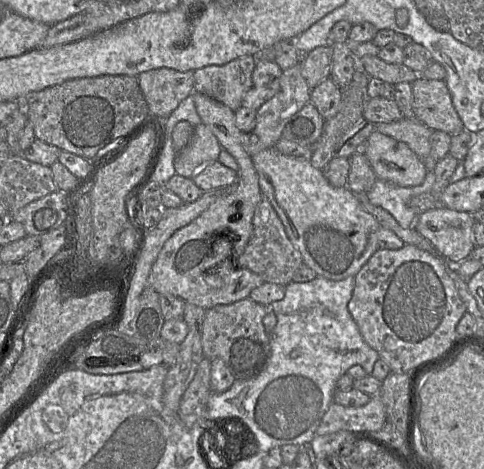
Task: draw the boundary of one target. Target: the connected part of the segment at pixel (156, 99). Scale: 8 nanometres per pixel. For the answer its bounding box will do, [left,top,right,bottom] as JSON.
[138,68,194,121]

